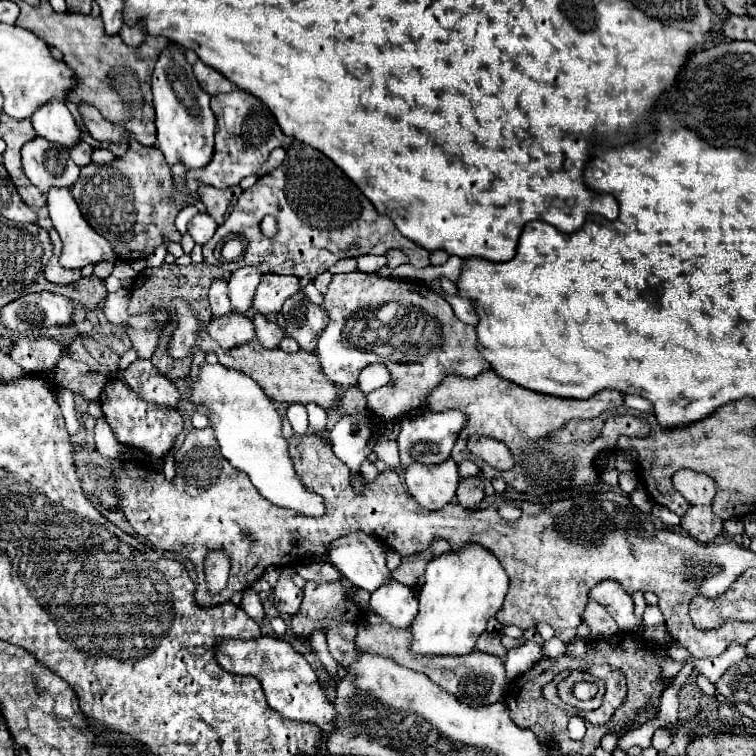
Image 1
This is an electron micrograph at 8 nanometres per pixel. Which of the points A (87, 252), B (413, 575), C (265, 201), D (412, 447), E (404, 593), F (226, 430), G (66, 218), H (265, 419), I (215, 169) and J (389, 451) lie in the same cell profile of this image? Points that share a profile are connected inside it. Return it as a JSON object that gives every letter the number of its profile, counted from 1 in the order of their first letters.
{"A":1,"B":2,"C":3,"D":4,"E":5,"F":6,"G":1,"H":6,"I":7,"J":8}

